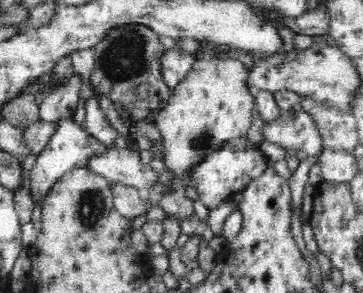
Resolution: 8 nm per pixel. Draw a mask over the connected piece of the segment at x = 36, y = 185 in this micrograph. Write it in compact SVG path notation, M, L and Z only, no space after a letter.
M74 114L66 116L66 118L62 118L62 120L54 123L52 136L46 142L44 150L36 154L36 165L29 172L29 190L34 204L38 202L42 206L43 199L66 172L75 169L79 164L88 162L94 155L101 154L110 148L110 146L100 142L86 130L86 128L78 126Z

